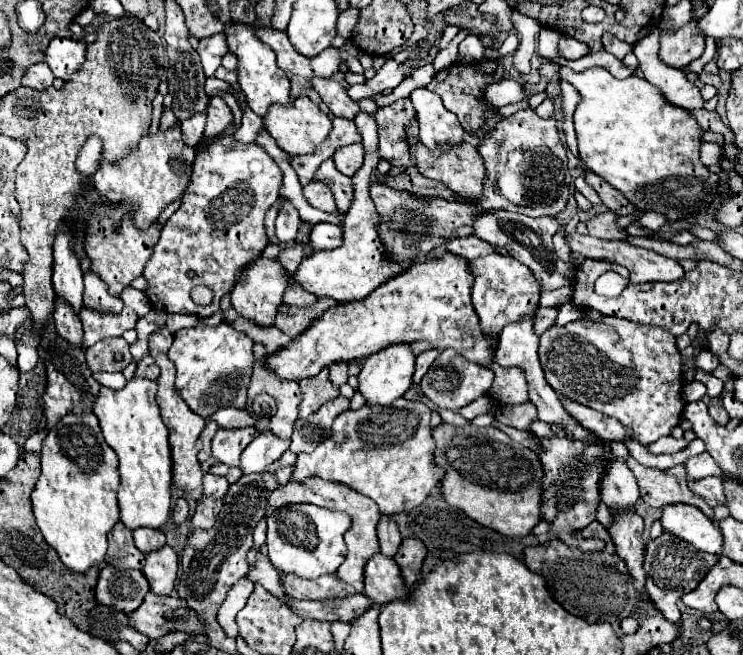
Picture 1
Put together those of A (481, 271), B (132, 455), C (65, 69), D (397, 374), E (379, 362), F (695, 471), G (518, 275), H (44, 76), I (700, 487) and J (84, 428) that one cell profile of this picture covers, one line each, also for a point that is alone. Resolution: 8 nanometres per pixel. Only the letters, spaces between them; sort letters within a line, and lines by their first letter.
A G
B
C
D E
F
H
I
J

